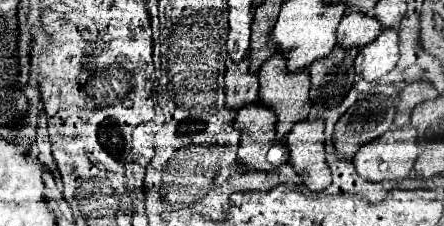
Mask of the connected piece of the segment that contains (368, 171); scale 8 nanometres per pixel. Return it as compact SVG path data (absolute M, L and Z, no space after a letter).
M411 128L407 140L375 140L363 144L353 156L353 166L367 182L401 180L411 174L417 156L417 132Z

